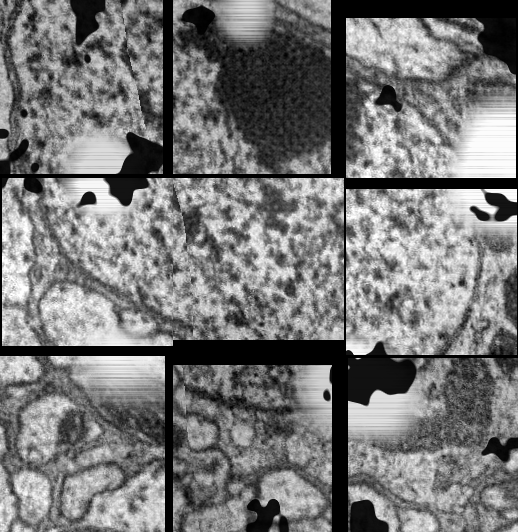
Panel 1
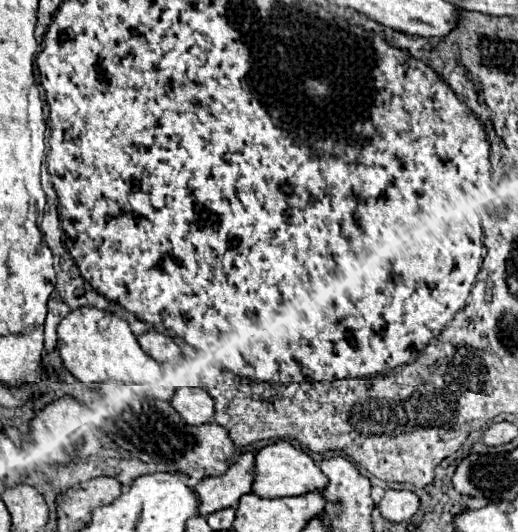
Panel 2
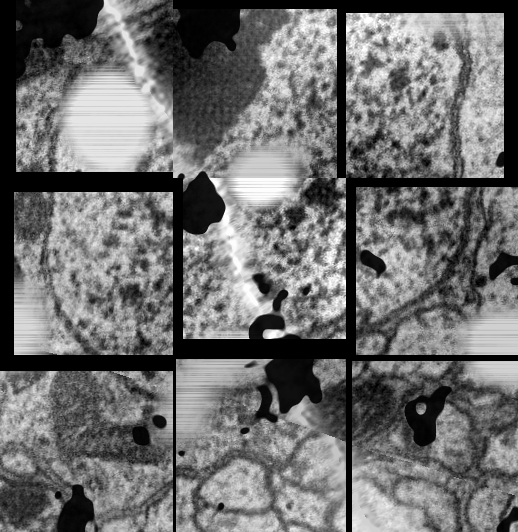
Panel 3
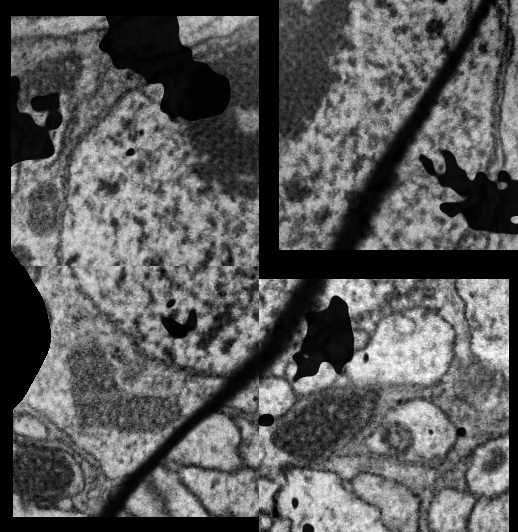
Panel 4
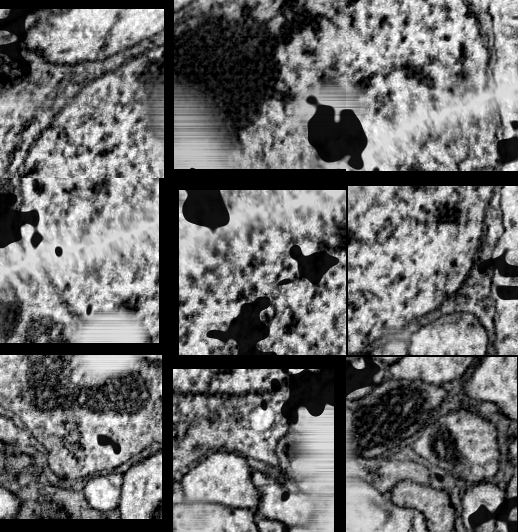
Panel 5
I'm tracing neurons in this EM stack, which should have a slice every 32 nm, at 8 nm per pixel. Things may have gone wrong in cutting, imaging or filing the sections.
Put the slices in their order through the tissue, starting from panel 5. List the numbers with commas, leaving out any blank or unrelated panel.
5, 1, 3, 2, 4

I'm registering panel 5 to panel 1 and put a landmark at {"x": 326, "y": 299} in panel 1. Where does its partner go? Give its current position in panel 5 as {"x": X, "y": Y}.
{"x": 206, "y": 306}

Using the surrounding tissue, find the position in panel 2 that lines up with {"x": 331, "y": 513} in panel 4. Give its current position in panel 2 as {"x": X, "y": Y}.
{"x": 144, "y": 514}

